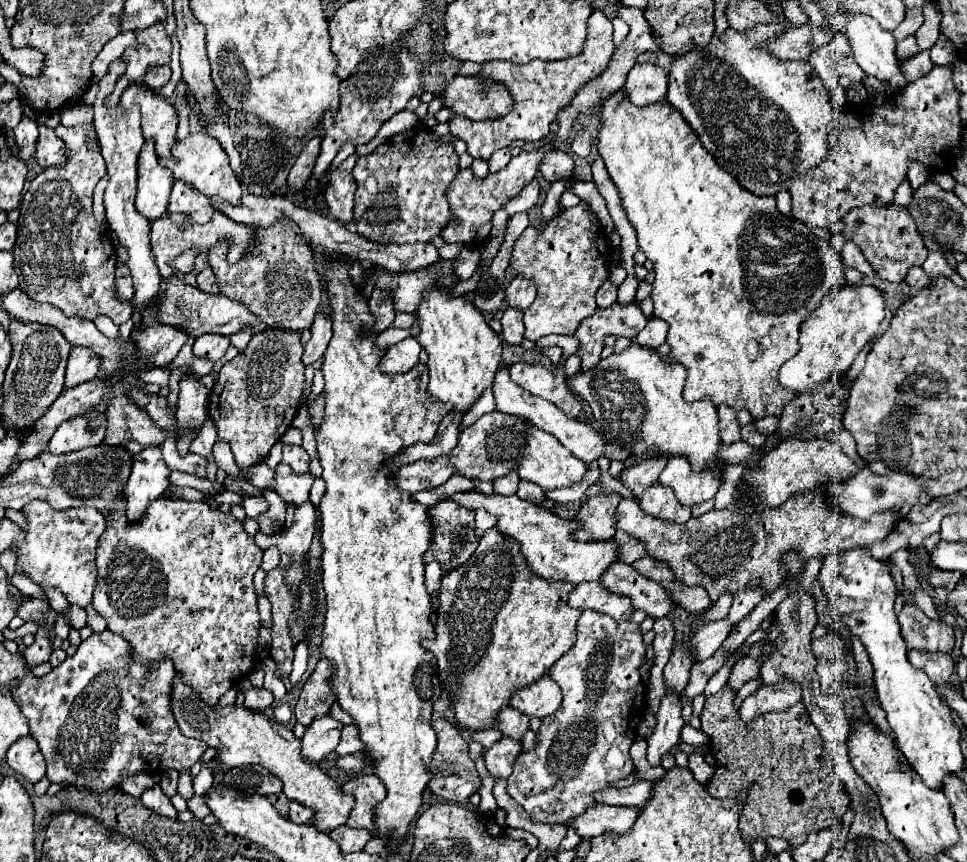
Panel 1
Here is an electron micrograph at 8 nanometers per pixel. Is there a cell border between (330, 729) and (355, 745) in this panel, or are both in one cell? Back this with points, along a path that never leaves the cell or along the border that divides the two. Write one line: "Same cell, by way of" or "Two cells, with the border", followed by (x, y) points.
Two cells, with the border (335, 751), (335, 748), (337, 748), (337, 746), (339, 745), (341, 739), (341, 730), (343, 729), (344, 725)

